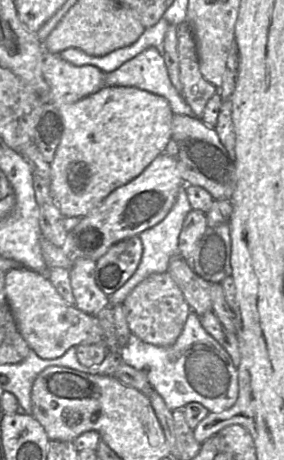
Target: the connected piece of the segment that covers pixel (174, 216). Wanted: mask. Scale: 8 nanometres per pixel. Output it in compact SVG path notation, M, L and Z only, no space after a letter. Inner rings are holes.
M182 186L177 194L174 205L165 218L155 226L146 229L138 235L143 245L143 253L139 266L130 279L120 289L109 296L109 306L113 307L123 304L133 289L150 275L167 272L170 260L178 255L179 235L184 219L191 209L192 207L186 194L185 186Z

